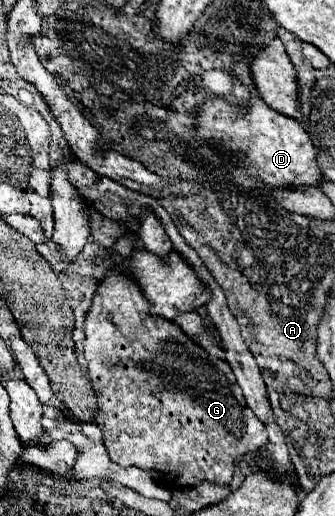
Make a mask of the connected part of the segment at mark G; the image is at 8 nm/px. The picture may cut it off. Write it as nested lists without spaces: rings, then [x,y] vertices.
[[[110,271],[98,283],[84,331],[84,355],[98,399],[96,425],[102,429],[110,459],[120,467],[138,467],[158,485],[172,489],[196,487],[202,481],[228,485],[234,475],[234,459],[268,443],[266,427],[246,405],[230,365],[192,343],[172,321],[152,319],[148,315],[148,303],[140,299],[140,291],[132,287],[132,279],[124,273]]]

